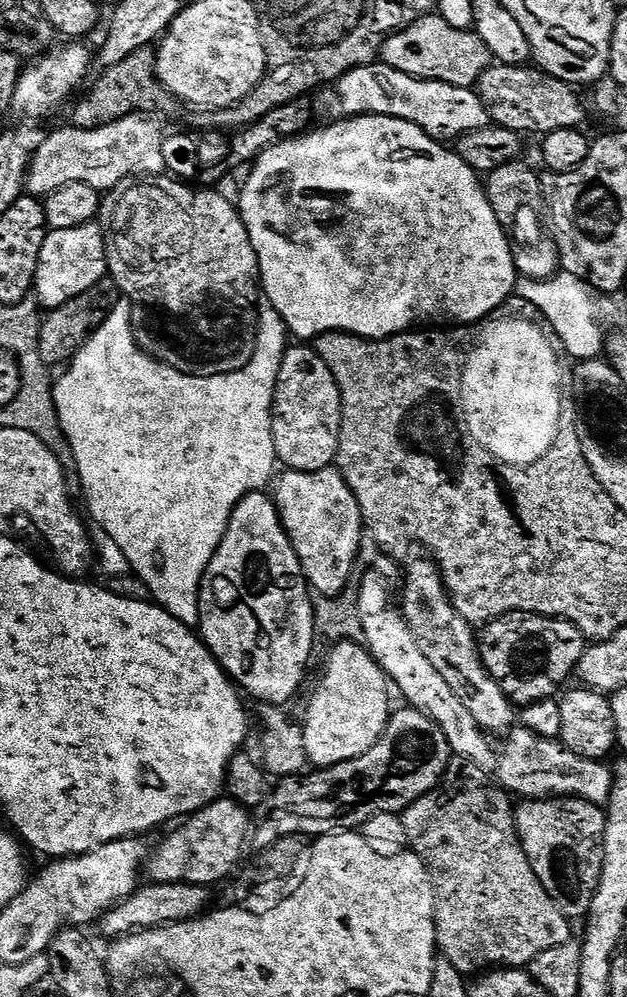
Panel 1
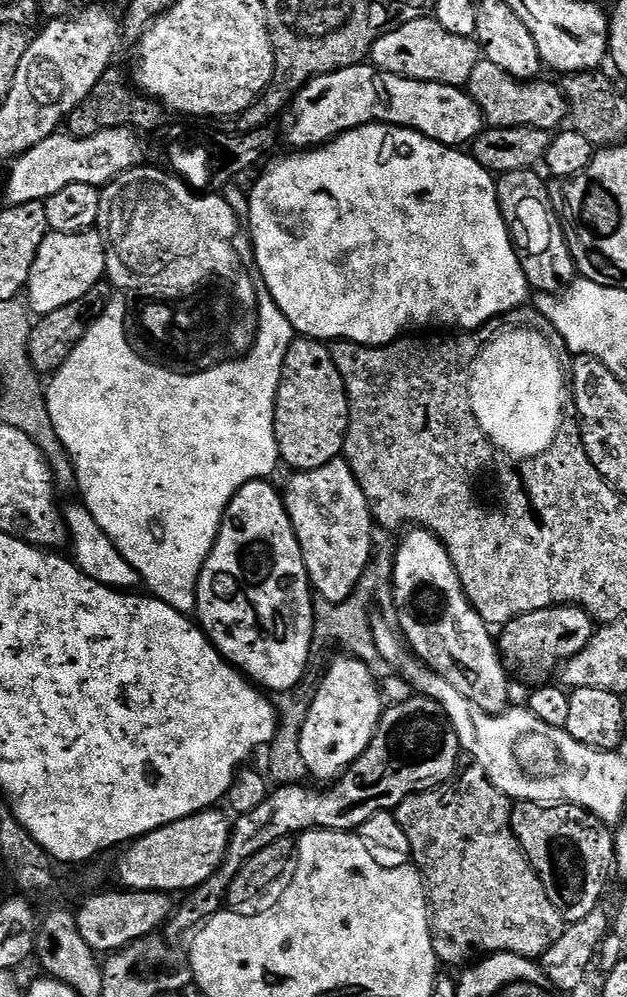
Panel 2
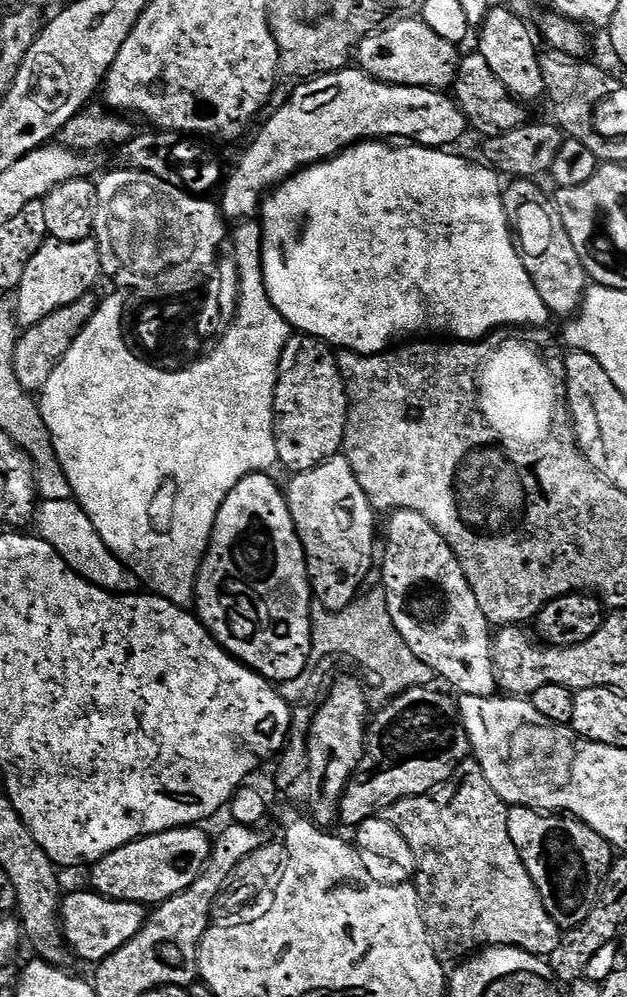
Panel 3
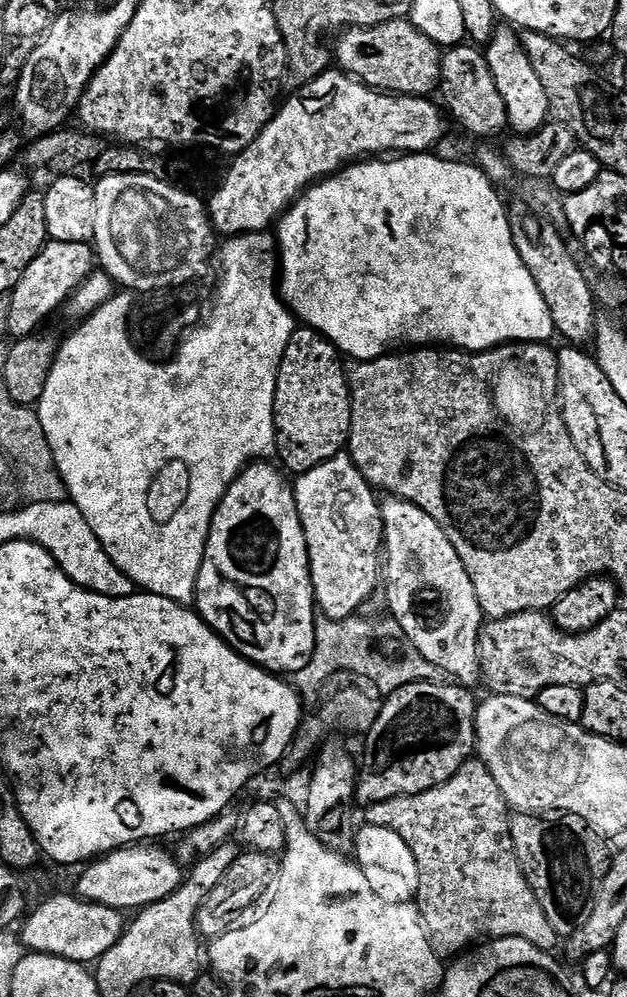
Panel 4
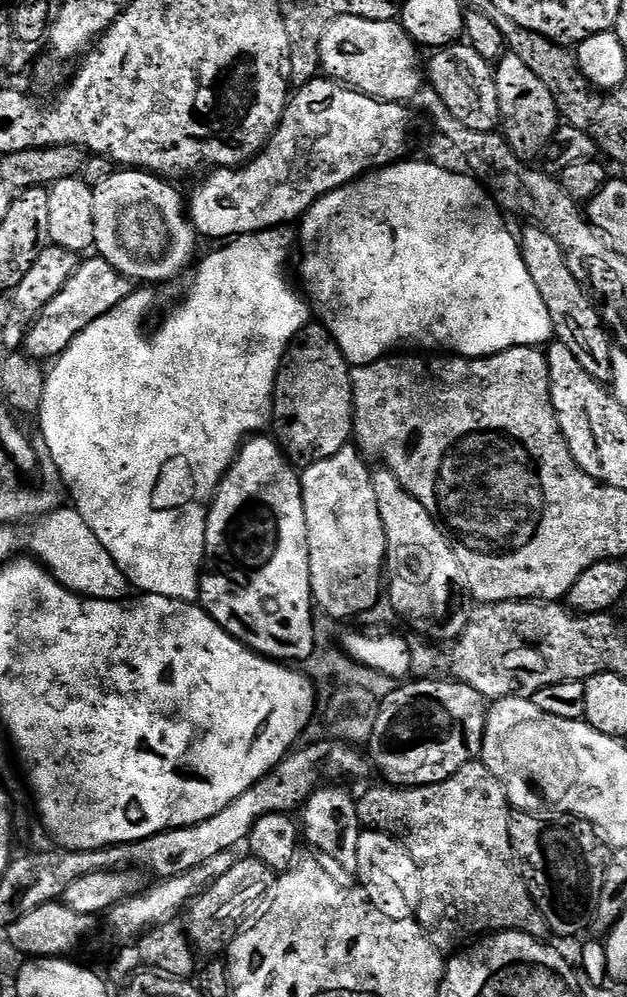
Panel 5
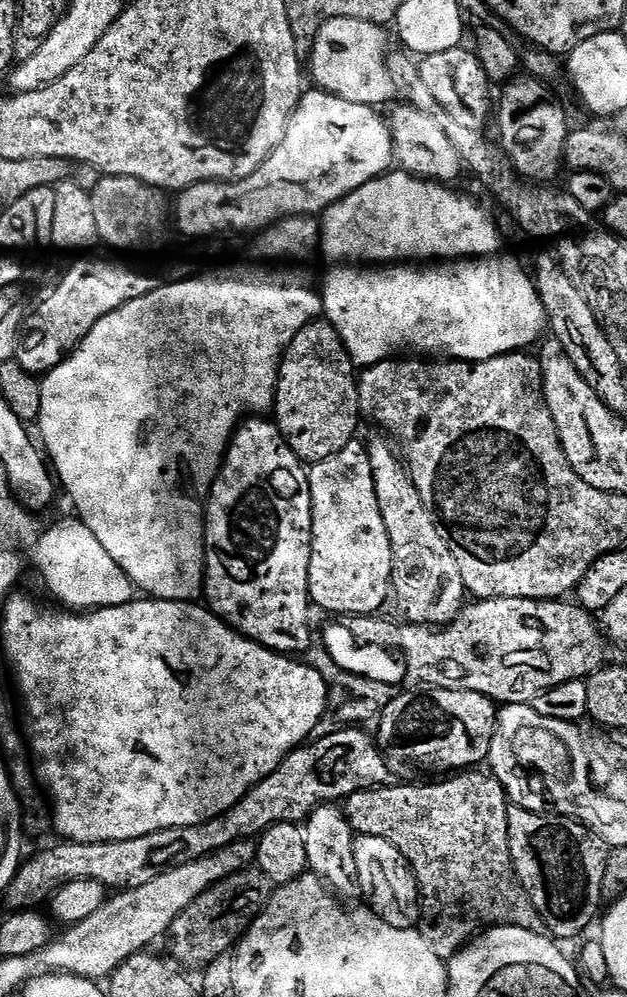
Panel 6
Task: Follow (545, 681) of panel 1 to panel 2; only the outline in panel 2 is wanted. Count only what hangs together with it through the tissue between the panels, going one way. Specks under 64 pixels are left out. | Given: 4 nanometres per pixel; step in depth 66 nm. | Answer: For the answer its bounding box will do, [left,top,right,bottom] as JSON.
[498,608,594,676]

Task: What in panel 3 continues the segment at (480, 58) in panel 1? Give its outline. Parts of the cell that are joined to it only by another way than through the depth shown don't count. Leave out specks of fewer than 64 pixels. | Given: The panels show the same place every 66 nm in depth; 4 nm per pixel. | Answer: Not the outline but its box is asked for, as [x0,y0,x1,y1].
[354,18,462,90]

